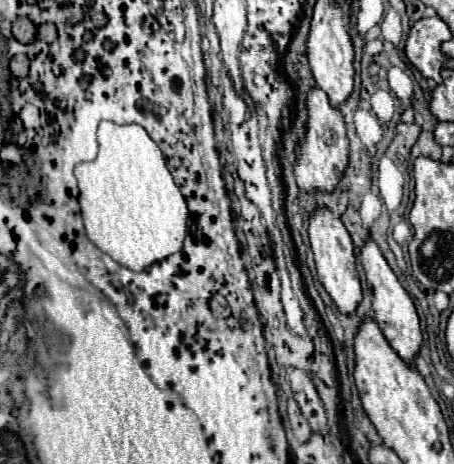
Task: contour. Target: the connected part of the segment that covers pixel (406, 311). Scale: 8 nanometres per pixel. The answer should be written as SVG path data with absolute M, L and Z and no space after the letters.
M373 240L365 242L365 246L361 250L361 262L365 268L369 288L373 292L373 318L375 318L375 322L379 324L383 336L387 338L389 346L399 354L399 358L403 362L407 362L409 366L415 366L415 358L423 346L423 334L421 334L419 316L415 312L415 304L413 304L411 296L401 286L395 272L389 268L389 264L385 262L381 250L377 248L377 244Z

